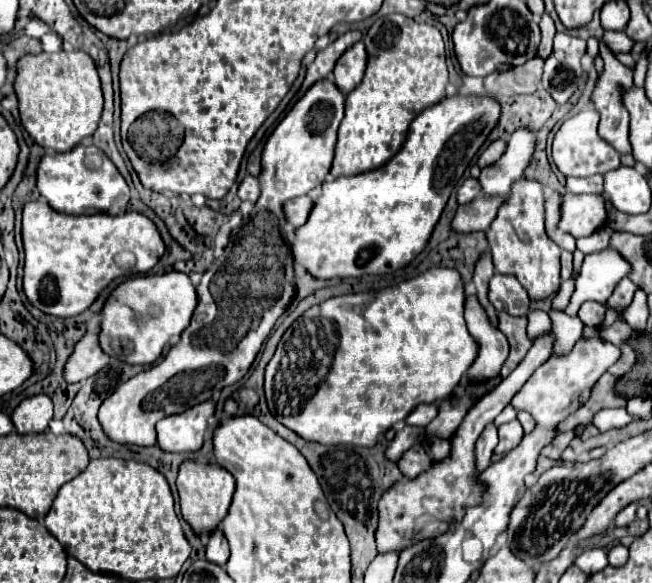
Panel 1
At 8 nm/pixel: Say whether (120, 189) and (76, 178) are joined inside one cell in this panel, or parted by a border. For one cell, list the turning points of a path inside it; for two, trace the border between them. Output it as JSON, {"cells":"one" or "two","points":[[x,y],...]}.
{"cells":"one","points":[[77,177]]}

